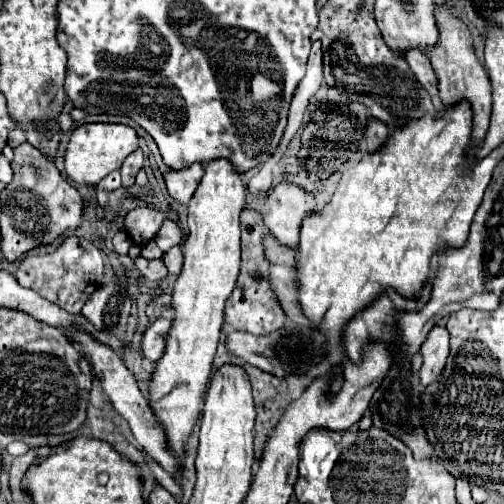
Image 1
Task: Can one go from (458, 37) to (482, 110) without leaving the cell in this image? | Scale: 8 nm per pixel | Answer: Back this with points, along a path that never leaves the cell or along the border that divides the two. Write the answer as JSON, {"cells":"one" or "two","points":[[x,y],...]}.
{"cells":"one","points":[[466,74]]}

